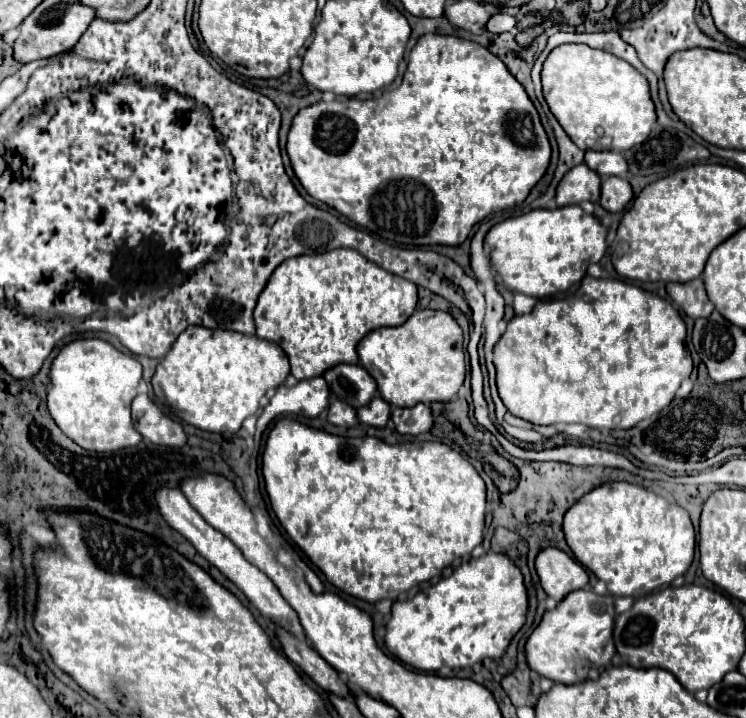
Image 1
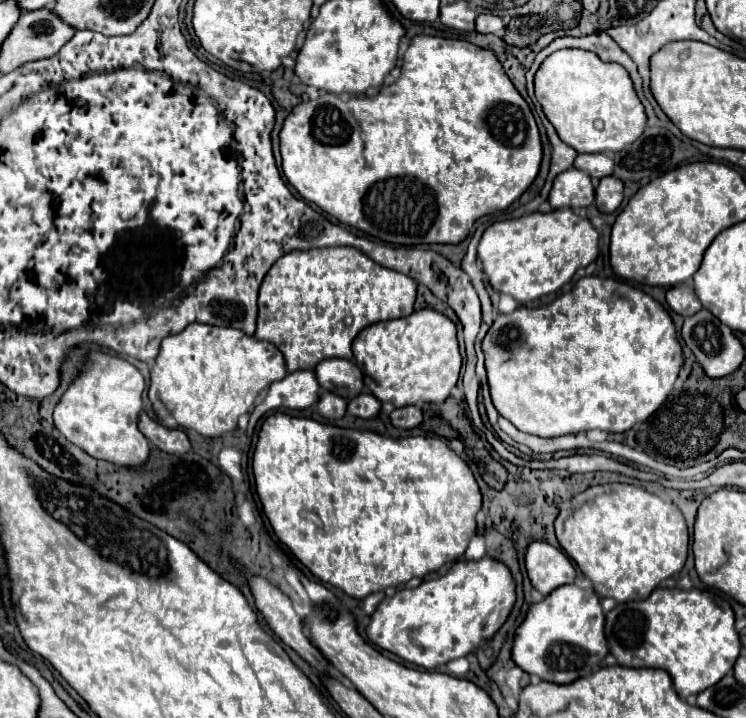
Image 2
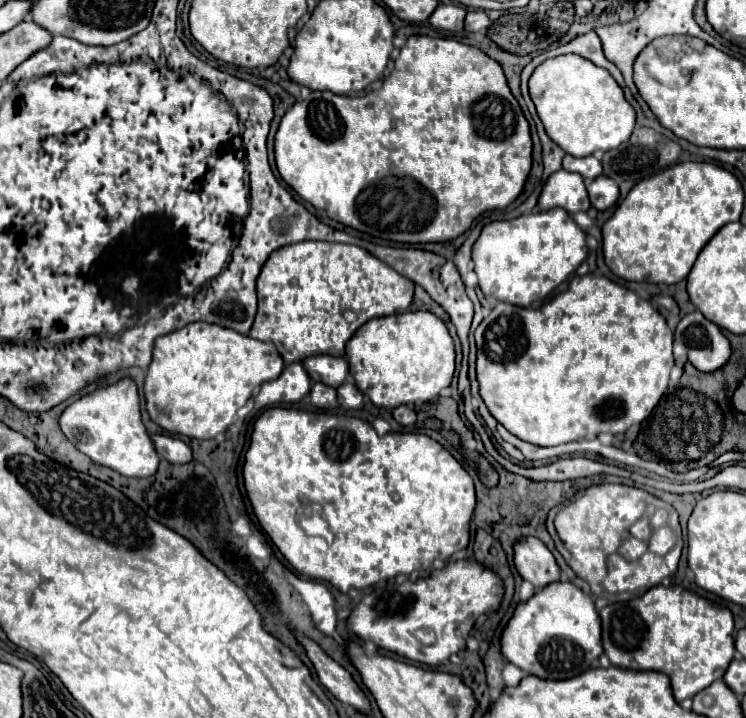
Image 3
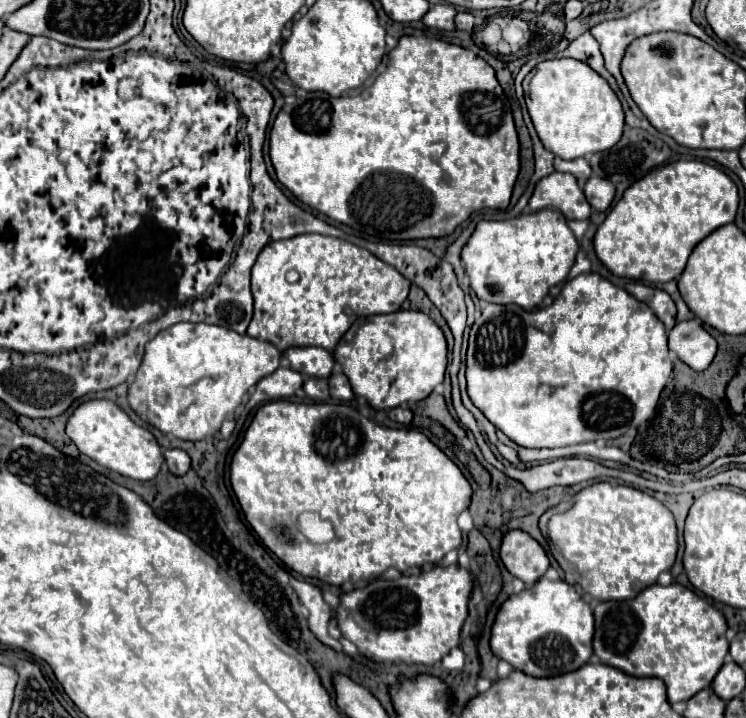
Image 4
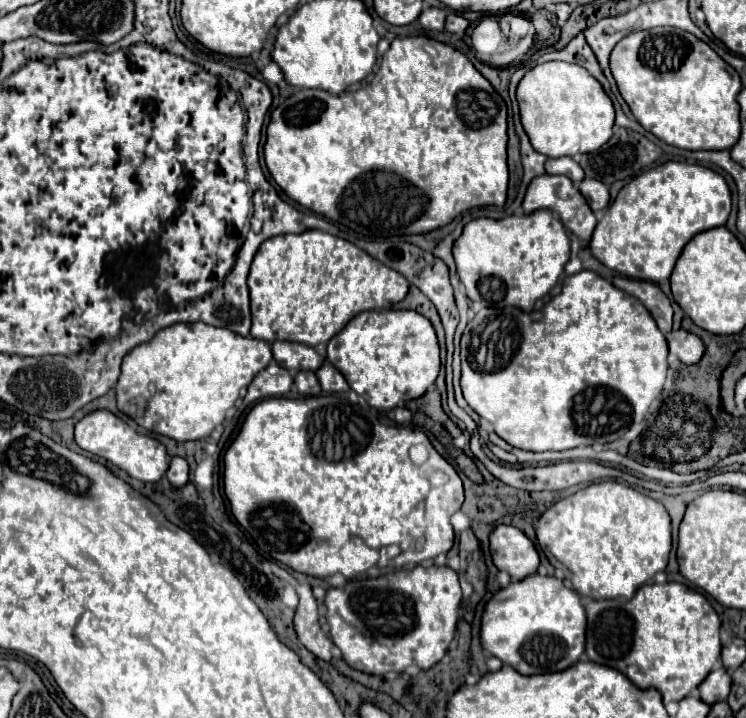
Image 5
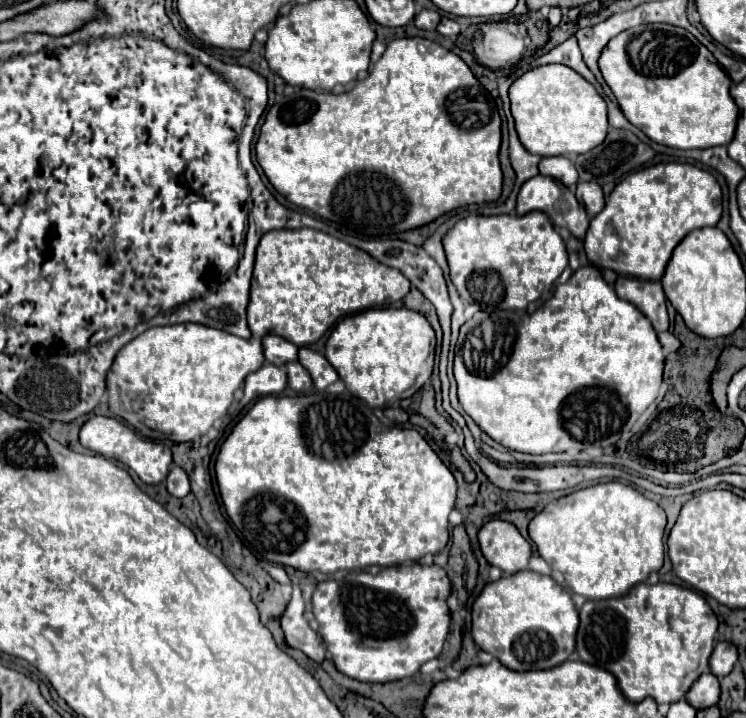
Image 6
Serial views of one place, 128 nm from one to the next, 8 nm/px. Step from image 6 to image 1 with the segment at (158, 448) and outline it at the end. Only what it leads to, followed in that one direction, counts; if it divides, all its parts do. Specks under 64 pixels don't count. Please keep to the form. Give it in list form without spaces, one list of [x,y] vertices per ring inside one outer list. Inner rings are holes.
[[[90,338],[90,340],[74,340],[66,344],[52,364],[52,386],[48,390],[48,410],[58,424],[58,428],[82,448],[92,452],[116,452],[120,448],[128,448],[138,444],[142,436],[136,432],[130,418],[130,404],[138,394],[138,382],[142,378],[142,366],[132,356],[116,350],[112,344]]]

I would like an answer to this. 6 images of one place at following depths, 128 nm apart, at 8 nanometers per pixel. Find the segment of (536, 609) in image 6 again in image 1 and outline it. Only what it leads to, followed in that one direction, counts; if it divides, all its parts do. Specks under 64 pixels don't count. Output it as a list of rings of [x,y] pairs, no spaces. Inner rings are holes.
[[[574,590],[554,608],[546,610],[540,624],[526,640],[526,662],[530,670],[560,684],[578,684],[592,668],[606,668],[616,654],[612,640],[614,604],[612,596],[598,596],[592,590]]]

